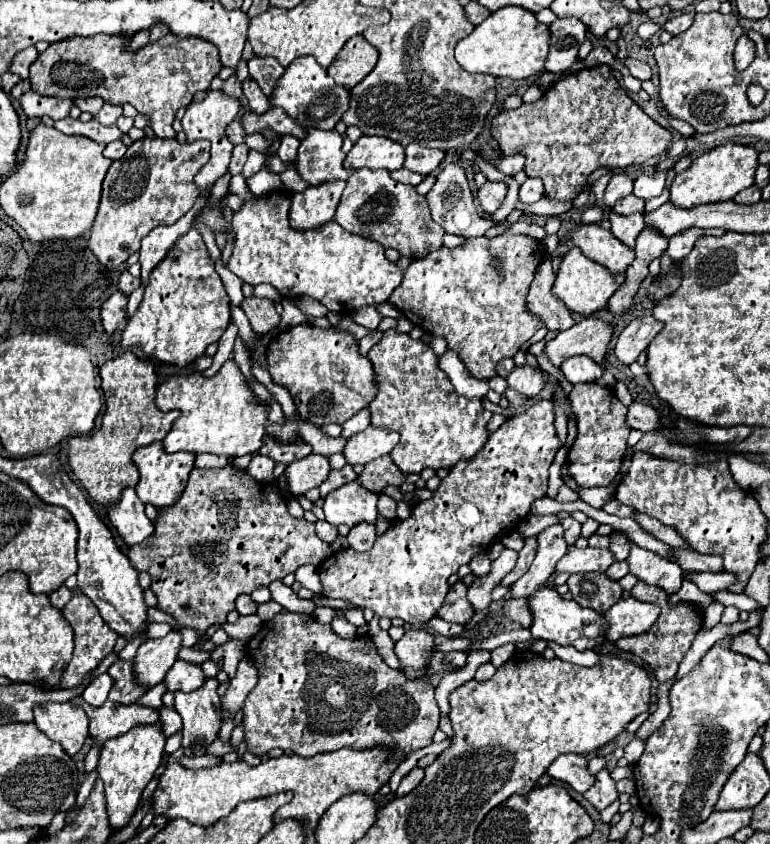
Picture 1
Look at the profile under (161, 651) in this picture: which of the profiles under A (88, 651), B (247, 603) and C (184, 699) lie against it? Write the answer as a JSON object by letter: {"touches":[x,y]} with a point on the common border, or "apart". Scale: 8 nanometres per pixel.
{"A":"apart","B":"apart","C":"apart"}

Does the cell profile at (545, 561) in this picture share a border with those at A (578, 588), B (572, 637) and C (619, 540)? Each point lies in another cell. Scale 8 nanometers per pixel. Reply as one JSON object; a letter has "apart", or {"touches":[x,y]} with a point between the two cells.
{"A":"apart","B":{"touches":[535,590]},"C":"apart"}

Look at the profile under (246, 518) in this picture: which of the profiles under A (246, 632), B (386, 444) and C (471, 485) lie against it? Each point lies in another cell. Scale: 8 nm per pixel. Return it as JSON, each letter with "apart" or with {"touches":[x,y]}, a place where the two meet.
{"A":{"touches":[211,625]},"B":"apart","C":{"touches":[324,559]}}

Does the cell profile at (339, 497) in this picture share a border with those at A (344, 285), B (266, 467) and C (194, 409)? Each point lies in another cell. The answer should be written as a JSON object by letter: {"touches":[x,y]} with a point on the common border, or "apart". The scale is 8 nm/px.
{"A":"apart","B":"apart","C":"apart"}

